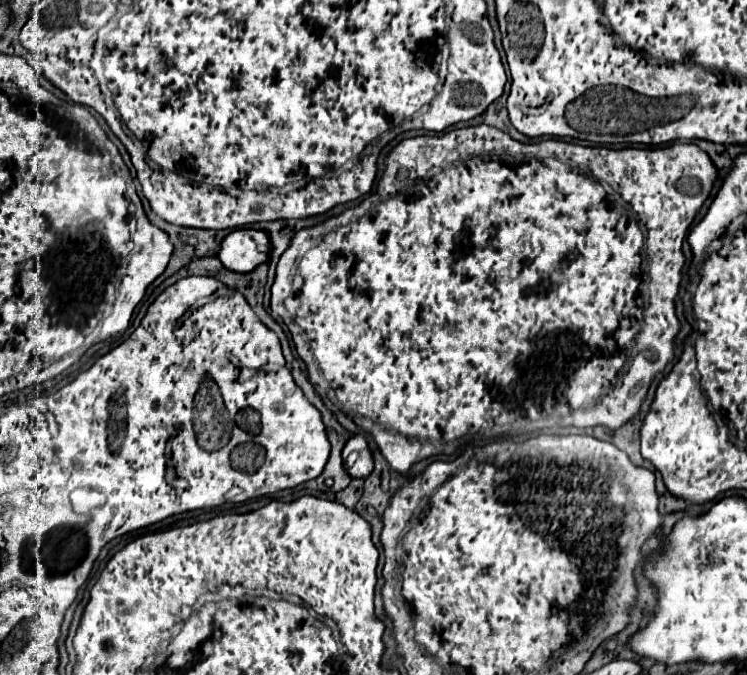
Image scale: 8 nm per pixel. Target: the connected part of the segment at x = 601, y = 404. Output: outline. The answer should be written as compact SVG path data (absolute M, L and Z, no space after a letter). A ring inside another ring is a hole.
M469 125L469 127L459 127L459 129L451 129L451 131L445 131L445 133L441 133L441 135L419 135L419 137L411 137L411 139L405 139L405 141L401 141L401 143L399 143L399 145L397 145L397 147L393 147L393 149L391 149L391 151L389 151L389 155L387 155L387 159L385 159L385 169L383 169L383 177L381 177L381 179L379 179L379 181L381 181L381 183L379 183L379 187L377 187L377 191L375 191L375 193L371 193L371 195L369 195L369 197L365 197L365 199L363 199L363 201L361 201L361 203L359 203L359 205L355 205L355 207L357 207L357 209L363 209L363 211L361 211L361 213L359 213L359 211L355 211L355 207L351 207L351 209L347 209L347 211L345 211L345 213L341 213L341 215L337 215L337 217L331 217L331 219L327 219L327 221L323 221L323 222L322 222L322 223L319 223L319 224L318 224L318 225L316 225L316 226L313 226L313 227L310 227L310 228L304 228L304 229L301 229L301 231L297 231L297 233L295 233L295 235L293 235L293 239L291 239L291 245L289 245L289 249L287 249L287 251L285 251L285 253L283 253L283 255L281 255L281 259L279 259L279 263L277 263L277 275L275 275L275 281L273 281L273 287L271 287L271 309L273 309L273 311L277 311L277 313L279 313L279 315L281 315L281 317L283 317L283 321L285 321L285 325L287 325L287 327L289 327L289 331L291 331L291 335L293 335L293 341L295 341L295 347L297 347L297 355L299 355L299 357L301 357L301 359L303 359L303 361L305 361L305 365L307 365L307 375L309 375L309 381L311 381L311 383L317 383L317 385L321 385L321 387L323 387L323 389L325 389L325 391L327 391L327 397L329 397L329 393L335 393L335 397L333 397L333 401L335 401L335 405L339 405L339 409L341 409L341 411L343 411L343 413L345 413L345 415L351 415L351 417L349 417L349 419L351 419L351 421L353 421L353 423L357 423L357 425L359 425L359 427L361 427L361 429L365 429L365 431L367 431L367 433L369 433L369 435L371 435L371 437L373 437L373 441L375 441L375 443L377 443L377 447L379 447L379 451L381 451L381 455L383 455L383 457L385 457L385 461L387 461L387 463L389 463L389 467L391 467L391 469L393 469L393 471L397 471L397 473L401 473L401 475L405 475L405 473L409 473L409 469L411 469L411 467L413 467L413 465L415 465L415 463L419 463L419 461L423 461L423 459L425 459L425 457L431 457L431 455L433 455L433 447L437 447L437 443L445 443L445 445L447 445L447 443L453 443L453 441L457 441L457 439L461 439L461 437L465 437L465 435L479 435L479 433L489 433L489 435L491 435L491 431L493 431L493 433L501 433L501 437L509 437L509 435L511 435L511 433L523 433L523 431L525 431L525 429L527 429L527 427L529 427L529 421L531 421L531 427L533 427L533 431L537 431L537 429L545 429L545 427L539 427L539 425L541 425L541 423L549 423L549 427L565 427L565 425L577 425L577 427L595 427L595 425L603 425L603 427L609 427L609 429L619 429L619 427L621 427L621 425L625 425L625 423L627 423L627 422L628 422L628 421L629 421L629 420L630 420L630 419L631 419L631 418L632 418L632 417L634 417L634 416L635 416L635 415L637 415L637 414L638 414L638 412L639 412L639 411L640 411L640 408L641 408L641 405L642 405L642 403L643 403L643 401L644 401L644 399L645 399L645 397L646 397L646 395L647 395L647 391L648 391L648 388L649 388L649 387L651 387L651 383L653 383L653 379L655 379L655 375L659 375L659 373L663 373L663 371L665 371L665 367L667 367L667 365L669 365L669 363L671 363L671 361L673 361L673 357L675 357L675 337L677 337L677 333L679 333L679 331L681 331L681 321L679 321L679 319L677 319L677 313L675 313L675 297L677 297L677 295L679 295L679 285L681 285L681 279L683 279L683 265L685 265L685 255L683 255L683 241L685 241L685 237L687 237L687 233L689 233L689 227L691 227L691 223L693 223L693 219L695 219L695 215L697 215L697 211L699 211L699 209L701 209L701 207L703 207L703 203L705 203L705 201L707 201L707 197L709 197L709 195L711 195L711 191L713 191L713 183L715 183L715 181L717 181L717 167L715 167L715 163L713 163L713 161L711 161L711 157L709 157L709 155L707 155L707 153L705 153L705 151L703 151L703 149L701 149L701 147L697 147L697 145L696 145L696 144L695 144L695 143L686 143L686 144L685 144L685 143L680 143L680 142L678 142L678 141L677 141L677 142L674 142L674 143L671 143L671 144L668 144L668 145L666 145L666 146L661 146L661 147L650 147L650 148L649 148L649 147L648 147L648 148L644 148L644 149L639 149L639 148L635 148L635 147L625 147L625 149L607 149L607 147L605 147L605 146L602 146L602 147L600 147L600 146L594 146L594 147L592 147L592 146L585 146L585 147L584 147L584 146L582 146L582 145L580 145L580 144L578 144L578 143L576 143L576 142L575 142L575 141L570 141L570 142L568 142L568 141L567 141L567 143L565 143L565 141L555 141L555 139L549 139L549 141L541 141L541 143L531 143L531 145L525 145L525 143L521 143L521 141L515 141L515 139L511 139L511 137L509 137L509 135L507 135L507 133L503 133L503 131L499 131L499 129L495 129L495 127L489 127L489 125ZM383 181L401 181L401 183L403 183L403 185L391 185L391 187L383 187ZM647 235L675 235L675 245L673 245L673 247L675 247L675 249L671 249L671 245L665 245L665 239L663 239L663 247L665 247L665 249L663 249L663 247L661 247L661 245L659 245L659 237L651 237L651 249L649 249L649 247L647 247L647 243L649 243L649 239L647 239ZM295 261L299 261L299 265L297 265L297 271L295 271L295 275L293 275L293 289L291 289L291 271L293 271L293 269L295 269Z

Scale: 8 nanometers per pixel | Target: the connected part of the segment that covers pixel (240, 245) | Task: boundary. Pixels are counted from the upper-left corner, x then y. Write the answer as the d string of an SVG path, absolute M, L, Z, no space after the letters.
M235 229L221 241L217 257L231 271L253 271L269 257L269 237L257 229Z

